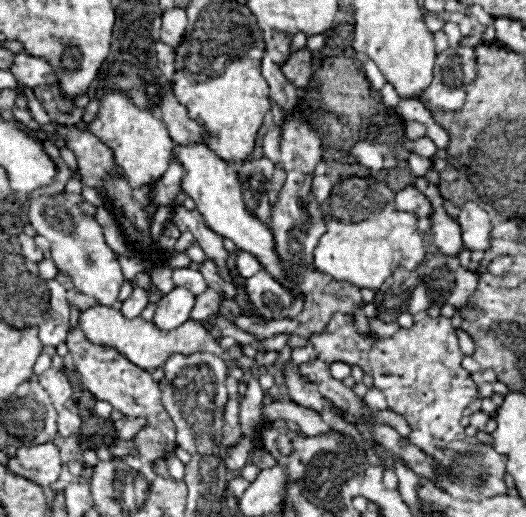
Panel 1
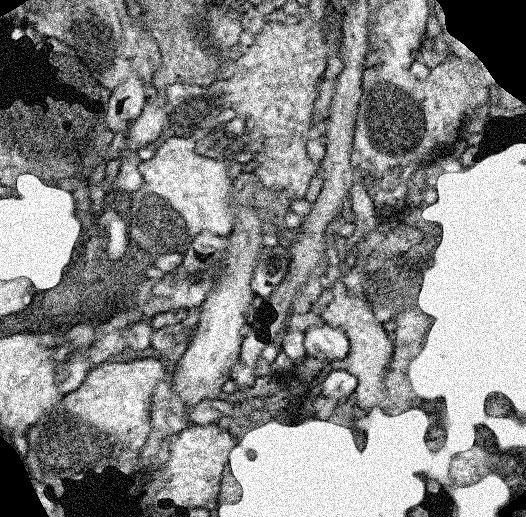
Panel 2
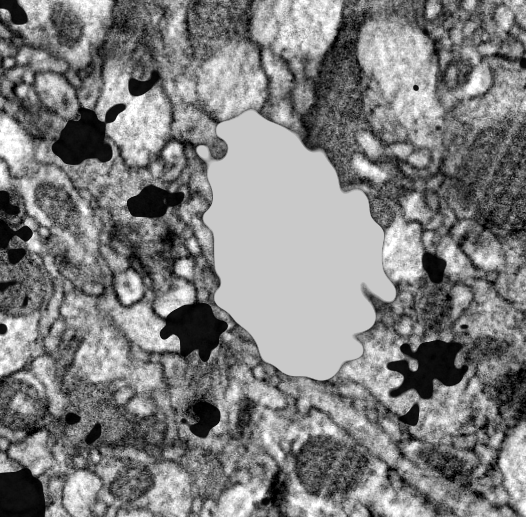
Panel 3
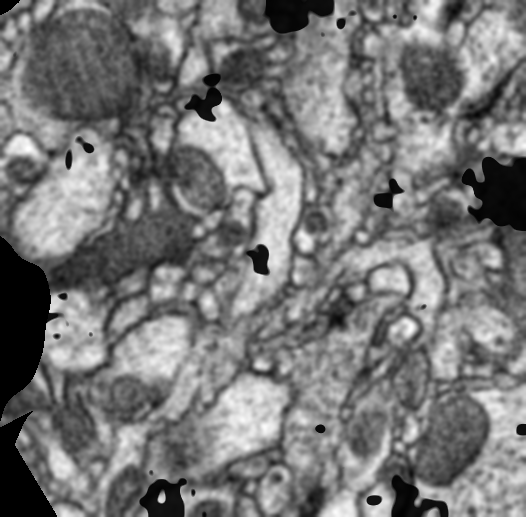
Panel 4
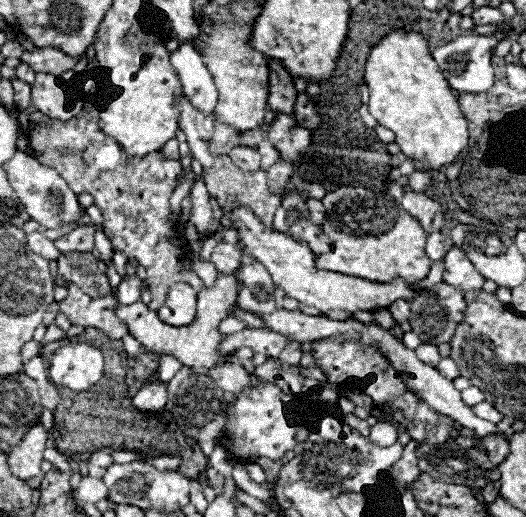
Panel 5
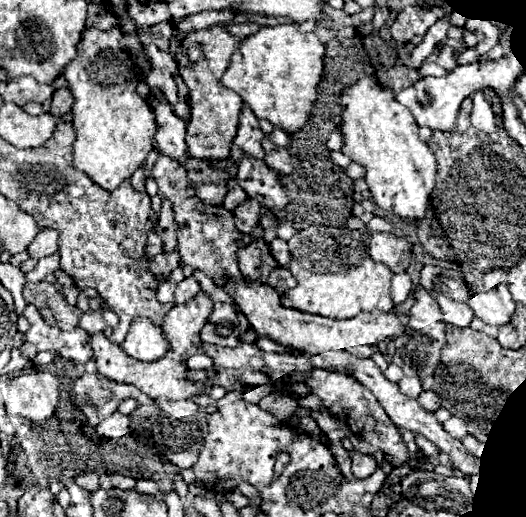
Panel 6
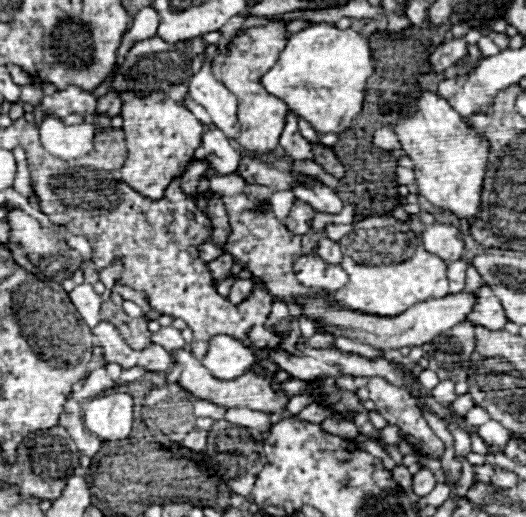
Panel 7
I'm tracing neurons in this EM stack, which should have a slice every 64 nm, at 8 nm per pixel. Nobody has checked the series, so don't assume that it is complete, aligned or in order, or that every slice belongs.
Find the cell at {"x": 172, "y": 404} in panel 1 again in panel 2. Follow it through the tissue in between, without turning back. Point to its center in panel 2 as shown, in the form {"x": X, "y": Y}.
{"x": 389, "y": 286}

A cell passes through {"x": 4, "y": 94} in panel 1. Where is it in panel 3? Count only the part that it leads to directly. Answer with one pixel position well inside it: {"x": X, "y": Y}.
{"x": 20, "y": 75}

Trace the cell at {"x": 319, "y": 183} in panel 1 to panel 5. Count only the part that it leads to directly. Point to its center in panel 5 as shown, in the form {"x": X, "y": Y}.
{"x": 317, "y": 209}

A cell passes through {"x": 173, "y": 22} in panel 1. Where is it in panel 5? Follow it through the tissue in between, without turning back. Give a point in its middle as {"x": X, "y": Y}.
{"x": 198, "y": 86}

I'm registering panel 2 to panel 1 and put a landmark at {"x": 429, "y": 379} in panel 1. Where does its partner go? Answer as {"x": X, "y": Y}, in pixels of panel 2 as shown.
{"x": 277, "y": 71}

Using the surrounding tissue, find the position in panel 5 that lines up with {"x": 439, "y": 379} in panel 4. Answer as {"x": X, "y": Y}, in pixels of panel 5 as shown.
{"x": 67, "y": 294}

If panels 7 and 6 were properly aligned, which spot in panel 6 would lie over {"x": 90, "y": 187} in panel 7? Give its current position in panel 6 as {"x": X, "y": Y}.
{"x": 43, "y": 177}

